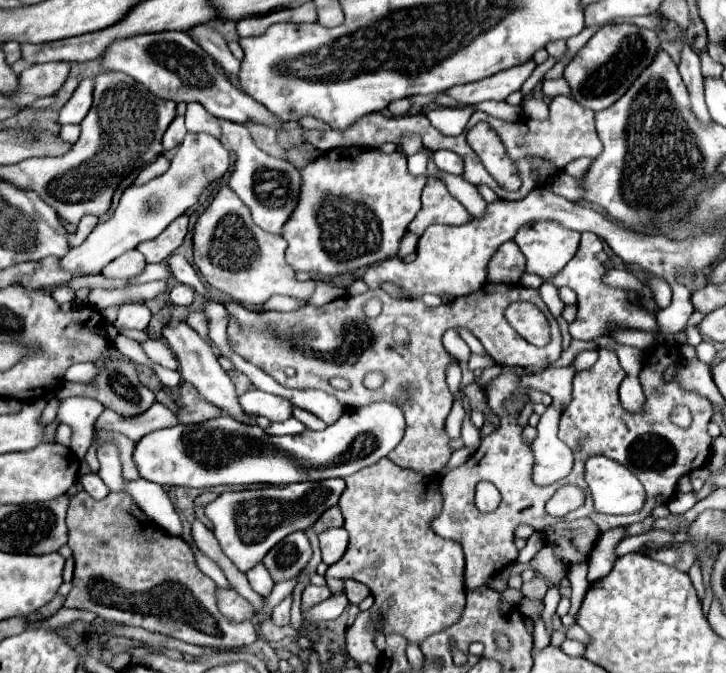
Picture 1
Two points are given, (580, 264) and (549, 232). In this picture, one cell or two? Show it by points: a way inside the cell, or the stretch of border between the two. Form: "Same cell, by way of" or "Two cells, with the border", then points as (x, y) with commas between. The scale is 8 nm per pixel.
Two cells, with the border (550, 281), (576, 255), (576, 252), (579, 250), (581, 233)

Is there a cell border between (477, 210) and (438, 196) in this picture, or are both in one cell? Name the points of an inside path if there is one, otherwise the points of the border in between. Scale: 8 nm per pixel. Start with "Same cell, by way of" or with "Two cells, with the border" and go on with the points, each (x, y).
Two cells, with the border (441, 181), (447, 186), (448, 192), (455, 199), (458, 199), (464, 205), (464, 208), (466, 208), (466, 210), (473, 217)

